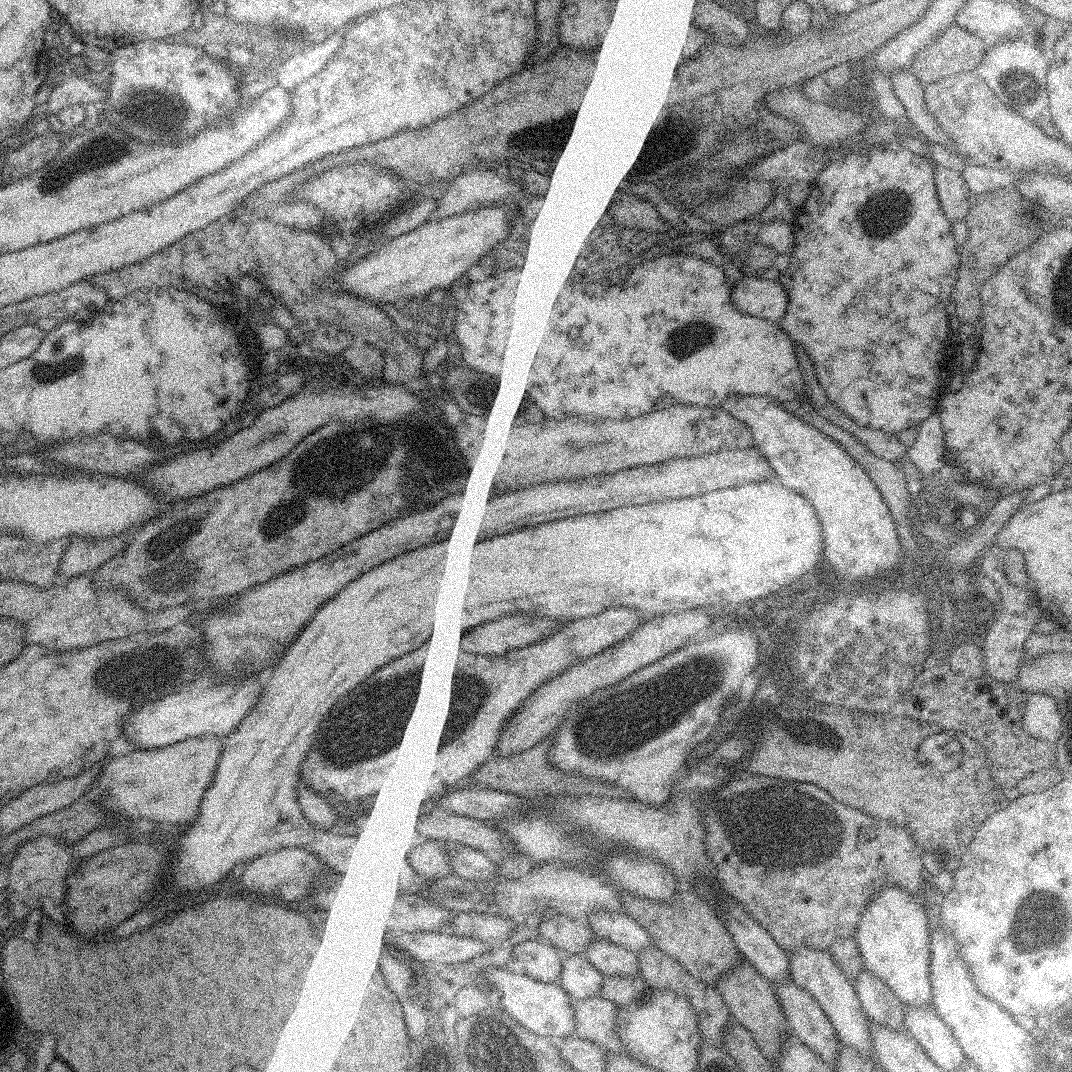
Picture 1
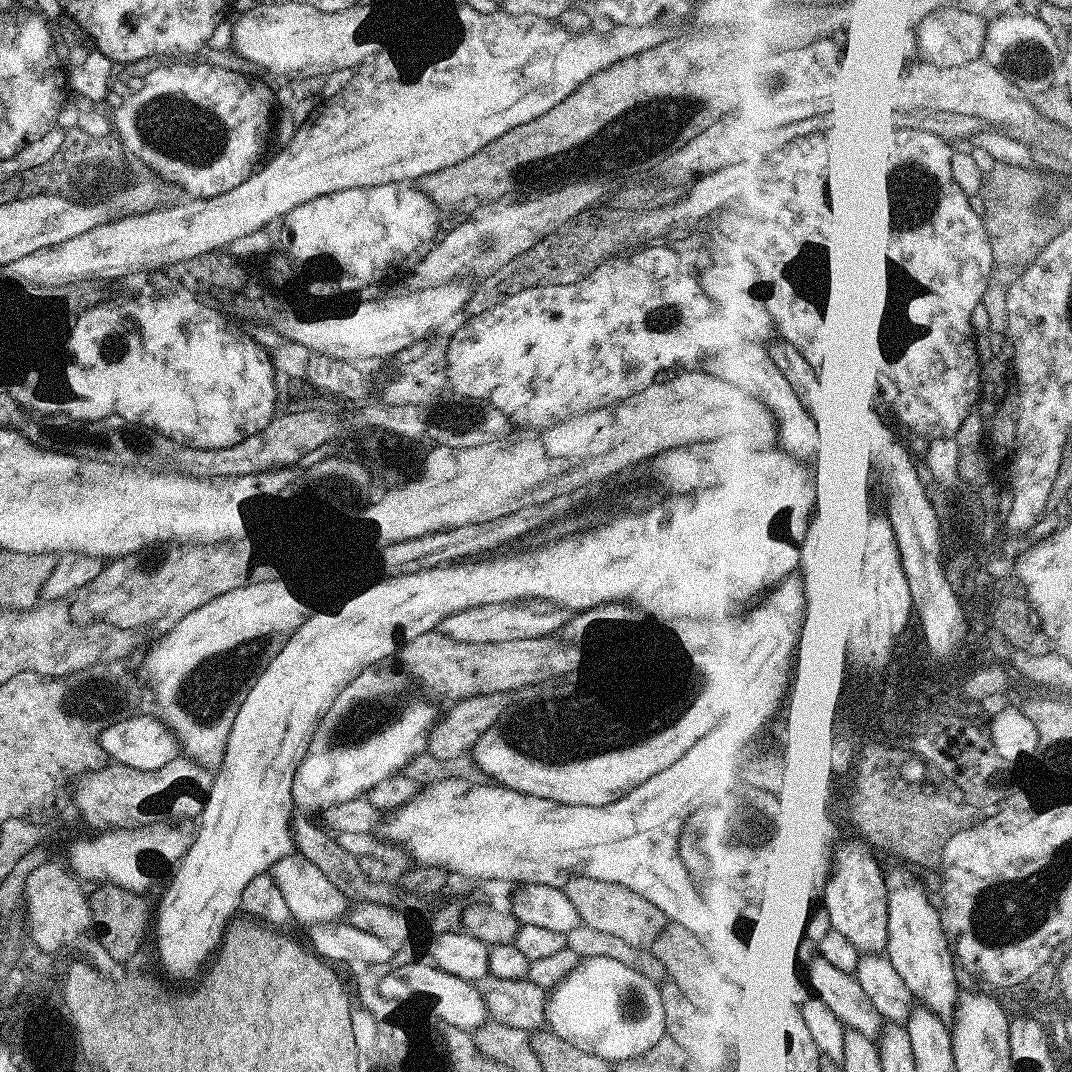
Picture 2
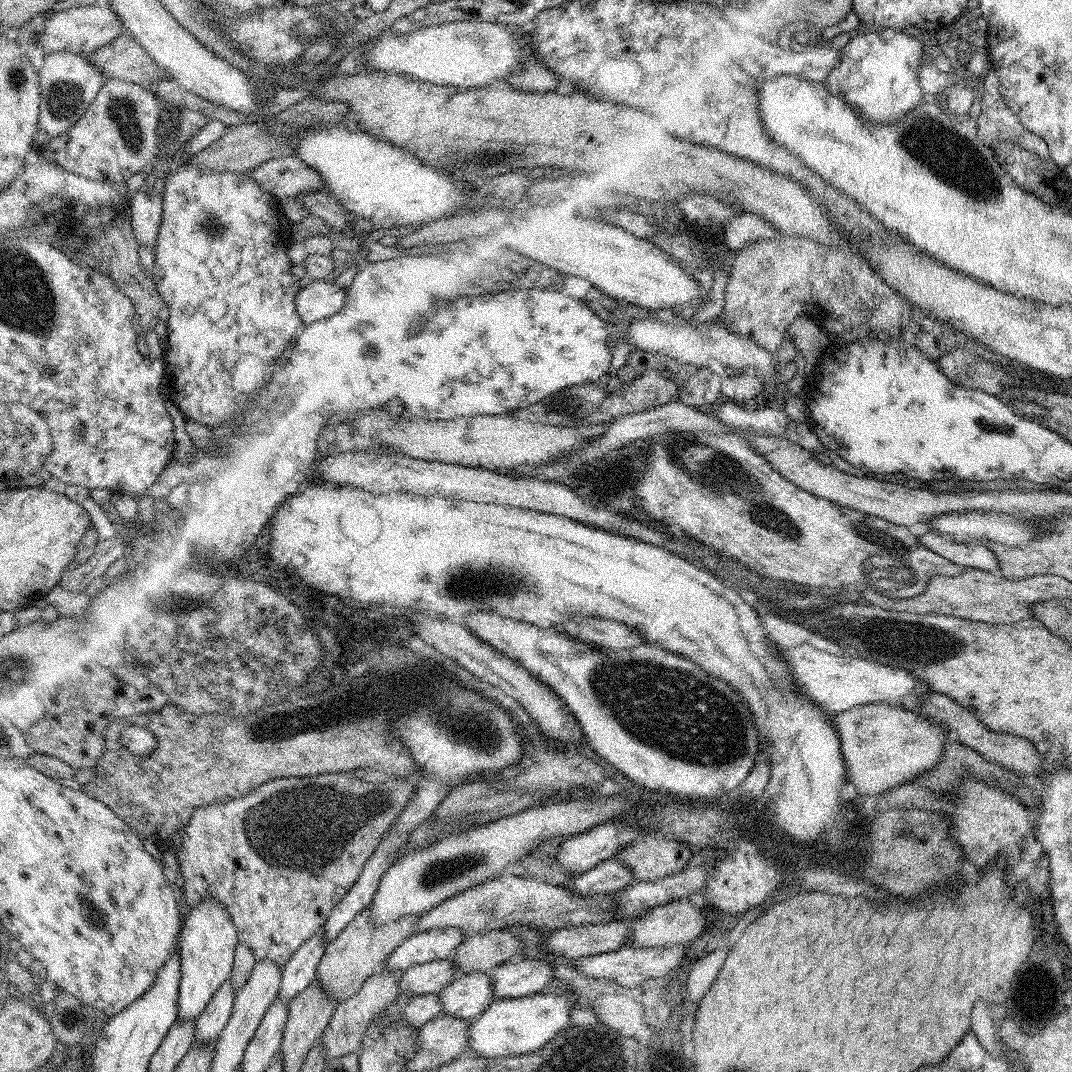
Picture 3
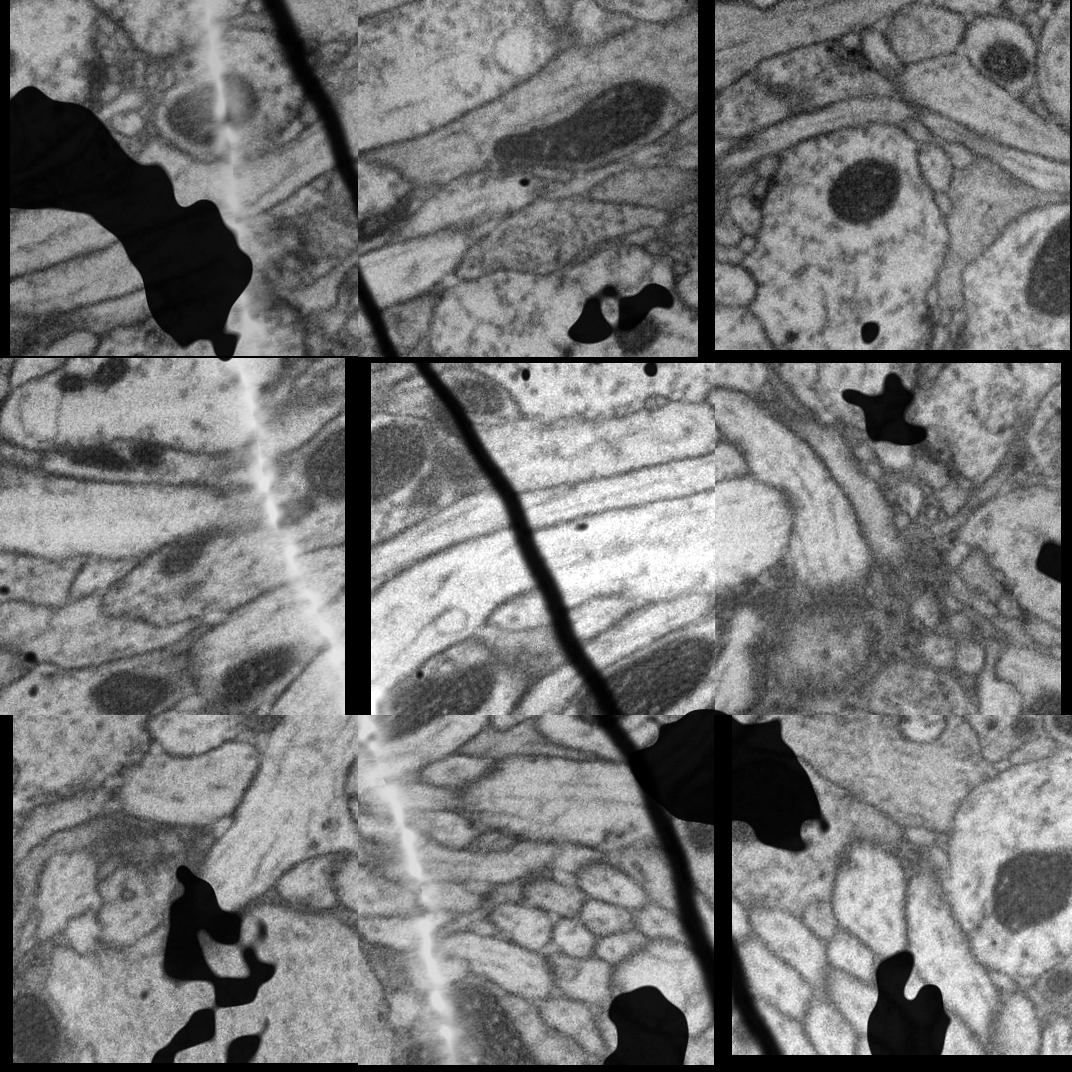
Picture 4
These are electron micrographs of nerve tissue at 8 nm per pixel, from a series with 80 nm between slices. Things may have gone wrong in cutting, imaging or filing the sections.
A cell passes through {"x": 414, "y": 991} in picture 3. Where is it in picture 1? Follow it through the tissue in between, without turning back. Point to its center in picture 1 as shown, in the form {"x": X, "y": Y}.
{"x": 609, "y": 959}

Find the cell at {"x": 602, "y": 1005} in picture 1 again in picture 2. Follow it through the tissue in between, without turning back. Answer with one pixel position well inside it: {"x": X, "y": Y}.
{"x": 517, "y": 1003}

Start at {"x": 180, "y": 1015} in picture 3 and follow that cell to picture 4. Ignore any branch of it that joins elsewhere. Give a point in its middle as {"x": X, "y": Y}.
{"x": 869, "y": 897}

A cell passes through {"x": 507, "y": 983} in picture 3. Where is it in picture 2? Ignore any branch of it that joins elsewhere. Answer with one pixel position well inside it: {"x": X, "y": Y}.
{"x": 459, "y": 955}

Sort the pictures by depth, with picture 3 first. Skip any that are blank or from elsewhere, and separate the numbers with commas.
3, 1, 4, 2

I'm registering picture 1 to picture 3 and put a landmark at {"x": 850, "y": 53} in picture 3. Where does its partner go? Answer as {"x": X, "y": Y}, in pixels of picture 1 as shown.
{"x": 197, "y": 64}

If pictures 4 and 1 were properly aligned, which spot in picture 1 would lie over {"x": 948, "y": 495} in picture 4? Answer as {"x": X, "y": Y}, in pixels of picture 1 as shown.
{"x": 985, "y": 502}

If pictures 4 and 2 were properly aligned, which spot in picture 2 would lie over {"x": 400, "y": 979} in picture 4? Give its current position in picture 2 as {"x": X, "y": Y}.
{"x": 359, "y": 995}

